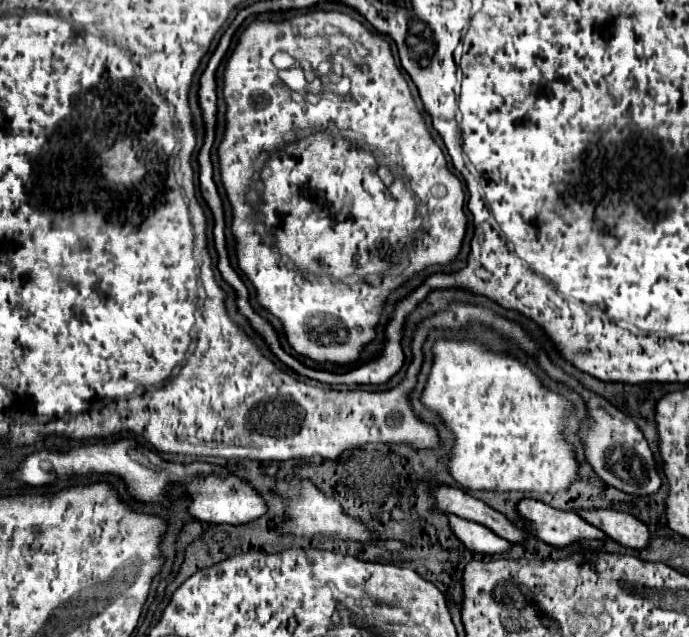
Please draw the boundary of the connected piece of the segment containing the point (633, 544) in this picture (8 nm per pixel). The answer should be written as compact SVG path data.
M582 510L578 514L626 548L642 550L648 548L652 542L652 534L646 528L646 524L630 514L616 510Z

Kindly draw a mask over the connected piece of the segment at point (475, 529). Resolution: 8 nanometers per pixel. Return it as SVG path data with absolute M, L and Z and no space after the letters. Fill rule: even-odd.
M452 514L450 516L450 526L452 526L452 532L472 552L480 552L480 554L500 554L500 552L508 552L512 548L512 544L508 540L500 538L498 534L494 534L486 526L476 524L472 520L464 520L464 518L458 518L458 516Z

